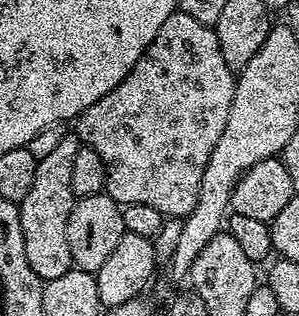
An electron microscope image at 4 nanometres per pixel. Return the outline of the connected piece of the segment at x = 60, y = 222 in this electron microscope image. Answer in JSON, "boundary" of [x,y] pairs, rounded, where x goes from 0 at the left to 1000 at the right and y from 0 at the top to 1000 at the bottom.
{"boundary":[[[227,415],[157,487],[140,487],[124,516],[110,595],[77,636],[60,639],[84,820],[97,820],[97,845],[151,896],[194,883],[244,845],[231,794],[231,680],[258,633],[244,604],[244,503],[268,456],[261,430]]]}

